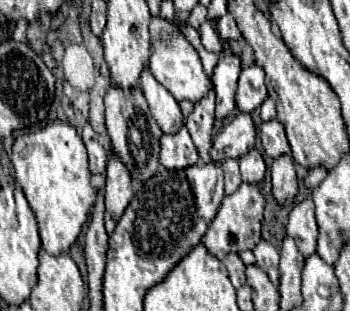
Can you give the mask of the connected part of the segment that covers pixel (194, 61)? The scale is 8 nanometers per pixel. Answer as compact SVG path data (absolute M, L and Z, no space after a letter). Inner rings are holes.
M161 18L151 20L151 60L149 60L149 66L151 66L151 74L155 76L155 80L161 86L165 86L177 102L181 102L181 100L199 102L211 90L211 78L203 72L197 50L185 40L185 36L181 32L177 32L167 20L161 20Z

